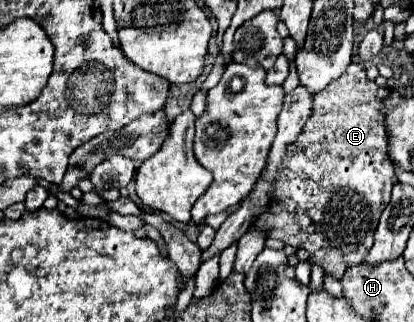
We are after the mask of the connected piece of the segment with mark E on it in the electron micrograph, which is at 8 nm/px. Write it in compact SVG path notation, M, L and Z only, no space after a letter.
M351 63L339 79L329 83L323 93L317 93L311 117L307 119L301 135L287 145L281 159L281 171L273 187L269 211L253 225L269 227L271 237L285 241L287 245L307 249L313 263L321 265L327 275L337 279L343 277L349 265L367 257L373 245L377 221L387 207L391 187L397 183L393 163L387 155L385 115L381 113L383 99L389 93L389 87L377 87L375 81L369 81L365 67L357 63Z

